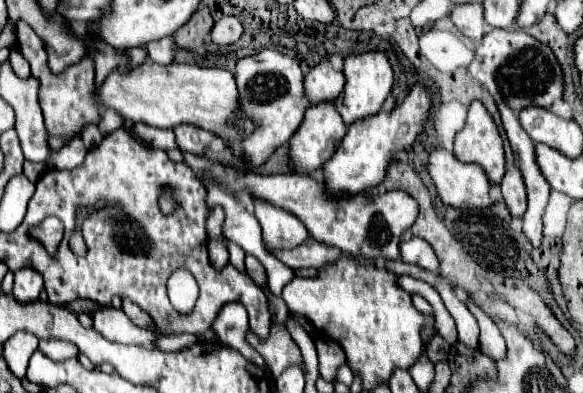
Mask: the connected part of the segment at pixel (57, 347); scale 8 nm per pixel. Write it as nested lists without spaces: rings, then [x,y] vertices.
[[[60,339],[42,341],[42,343],[38,345],[38,349],[40,349],[46,357],[50,357],[50,359],[54,359],[54,361],[66,361],[66,359],[78,355],[78,351],[76,351],[76,347],[72,347],[72,343],[64,343],[64,341],[60,341]]]

